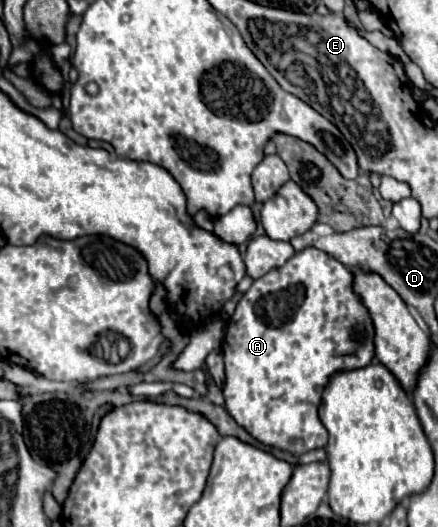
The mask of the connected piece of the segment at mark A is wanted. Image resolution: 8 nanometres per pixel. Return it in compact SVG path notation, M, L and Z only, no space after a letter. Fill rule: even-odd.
M308 246L282 268L274 268L242 294L222 342L226 382L222 386L226 412L252 438L266 446L300 456L328 444L328 432L318 418L318 406L328 380L336 372L364 368L374 360L374 324L362 298L354 292L354 272L324 250Z

